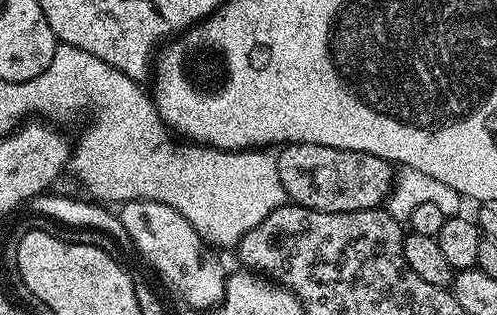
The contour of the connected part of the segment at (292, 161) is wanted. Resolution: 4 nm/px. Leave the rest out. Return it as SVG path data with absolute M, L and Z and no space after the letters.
M295 143L283 146L277 154L277 169L280 170L281 185L287 198L295 205L318 212L358 212L379 208L393 187L396 171L393 164L374 154L364 154L356 150L332 149L331 146Z

